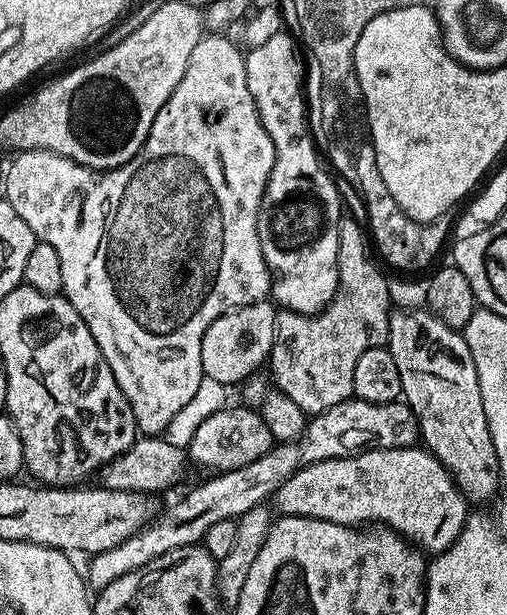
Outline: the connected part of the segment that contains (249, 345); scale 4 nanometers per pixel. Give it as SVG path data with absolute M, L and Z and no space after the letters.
M263 301L244 305L216 317L212 325L208 325L208 333L204 333L204 341L200 345L200 361L203 376L212 381L220 381L227 385L243 384L253 376L257 367L267 362L274 340L274 316L276 307L273 302Z

